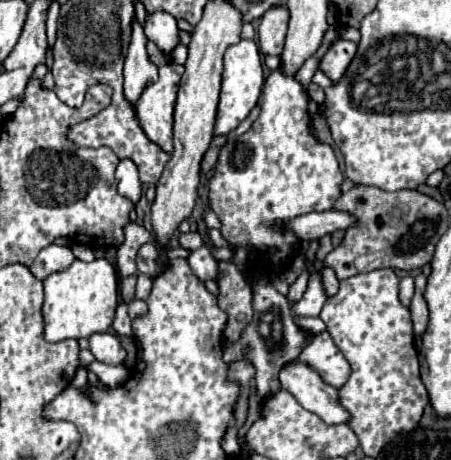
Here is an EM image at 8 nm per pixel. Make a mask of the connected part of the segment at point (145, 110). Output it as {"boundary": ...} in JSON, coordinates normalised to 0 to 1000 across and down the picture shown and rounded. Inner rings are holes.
{"boundary":[[[384,135],[357,143],[353,174],[330,183],[299,226],[317,287],[366,330],[384,326],[384,235],[406,152],[401,139]]]}

